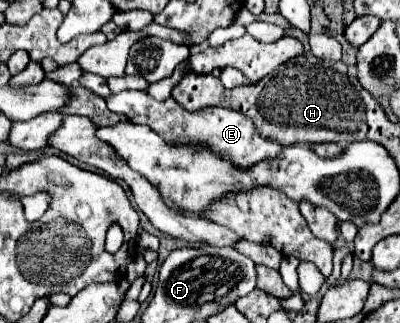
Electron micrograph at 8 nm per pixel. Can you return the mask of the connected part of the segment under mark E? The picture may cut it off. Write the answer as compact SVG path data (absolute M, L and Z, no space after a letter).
M121 91L117 95L105 97L105 101L107 101L109 111L127 117L127 121L131 121L131 123L141 123L141 125L151 127L167 143L179 143L179 137L183 137L183 143L191 141L197 147L211 149L215 155L219 155L221 159L231 163L235 169L245 171L245 169L251 169L253 165L257 165L259 161L271 161L271 159L279 157L279 153L283 149L277 141L263 137L255 129L253 121L239 111L231 111L231 109L223 109L223 107L205 107L195 113L187 113L185 109L181 109L181 105L173 97L169 97L167 101L155 101L145 91Z

